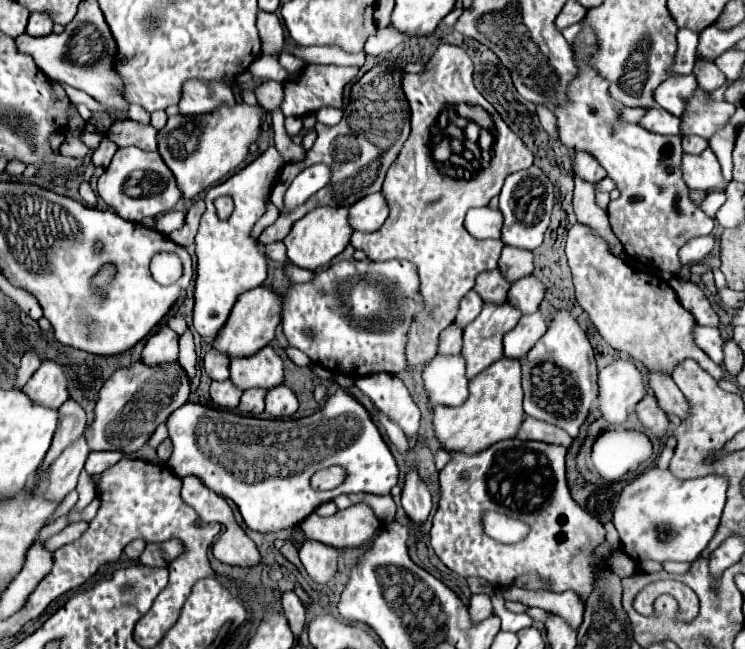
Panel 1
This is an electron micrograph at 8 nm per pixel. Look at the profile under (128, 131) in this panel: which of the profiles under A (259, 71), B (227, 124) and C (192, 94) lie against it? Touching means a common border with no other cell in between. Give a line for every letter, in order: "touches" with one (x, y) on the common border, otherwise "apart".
A: apart
B: touches (157, 140)
C: apart

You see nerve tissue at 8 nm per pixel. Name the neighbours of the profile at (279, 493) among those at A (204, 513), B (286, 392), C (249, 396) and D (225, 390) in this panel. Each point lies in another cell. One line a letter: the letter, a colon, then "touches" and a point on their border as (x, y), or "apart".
A: touches (204, 485)
B: touches (281, 417)
C: touches (246, 414)
D: touches (225, 409)

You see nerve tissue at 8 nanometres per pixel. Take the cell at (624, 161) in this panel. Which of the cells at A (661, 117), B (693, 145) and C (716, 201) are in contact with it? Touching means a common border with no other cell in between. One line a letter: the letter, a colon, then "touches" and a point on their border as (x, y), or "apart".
A: touches (656, 133)
B: touches (681, 145)
C: touches (706, 213)

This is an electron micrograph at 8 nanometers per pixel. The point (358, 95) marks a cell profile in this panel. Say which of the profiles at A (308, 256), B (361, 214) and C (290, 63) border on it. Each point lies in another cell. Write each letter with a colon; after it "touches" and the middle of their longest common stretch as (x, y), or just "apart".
A: touches (309, 212)
B: touches (364, 196)
C: apart

